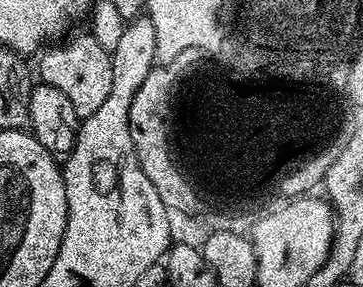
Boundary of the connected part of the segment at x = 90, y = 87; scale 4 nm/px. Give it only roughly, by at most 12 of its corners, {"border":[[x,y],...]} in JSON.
{"border":[[73,35],[37,56],[41,82],[79,120],[112,93],[110,51]]}

